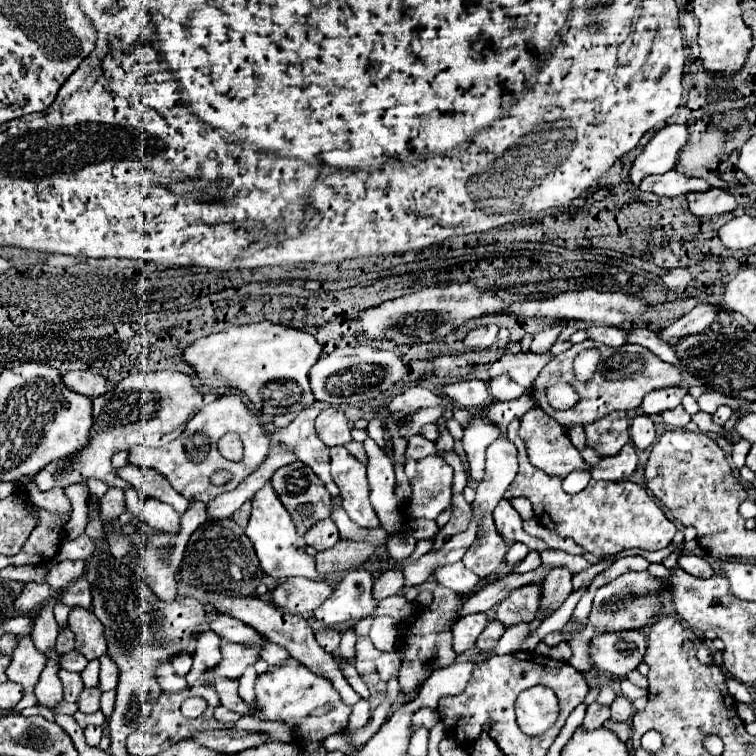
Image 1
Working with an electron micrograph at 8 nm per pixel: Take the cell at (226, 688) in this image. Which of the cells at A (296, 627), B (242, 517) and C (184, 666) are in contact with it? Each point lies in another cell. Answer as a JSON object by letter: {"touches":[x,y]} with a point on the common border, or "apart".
{"A":{"touches":[324,678]},"B":"apart","C":"apart"}

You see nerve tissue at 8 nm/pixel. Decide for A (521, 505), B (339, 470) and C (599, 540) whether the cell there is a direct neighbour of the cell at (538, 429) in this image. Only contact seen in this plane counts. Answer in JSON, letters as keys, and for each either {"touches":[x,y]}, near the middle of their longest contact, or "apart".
{"A":"apart","B":"apart","C":{"touches":[535,465]}}

